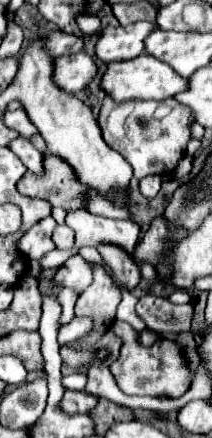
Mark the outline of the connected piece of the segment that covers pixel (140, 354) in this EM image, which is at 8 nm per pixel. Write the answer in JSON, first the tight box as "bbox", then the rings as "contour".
{"bbox":[110,320,192,398],"contour":[[[116,320],[112,324],[112,330],[114,330],[114,334],[118,334],[124,340],[120,358],[110,366],[110,370],[112,370],[112,374],[114,374],[114,378],[118,382],[118,388],[124,394],[180,398],[188,390],[192,370],[188,368],[180,348],[172,340],[162,340],[162,342],[156,342],[152,348],[142,348],[140,344],[136,344],[138,332],[130,324]]]}

